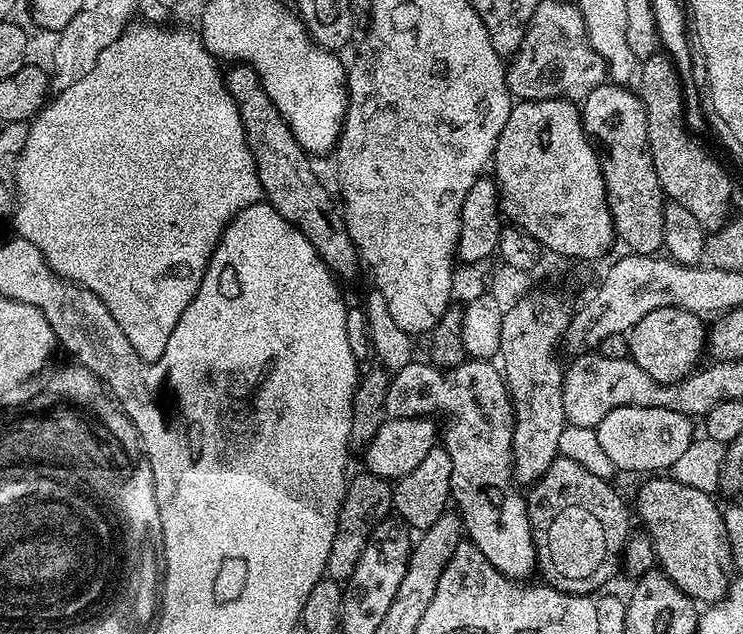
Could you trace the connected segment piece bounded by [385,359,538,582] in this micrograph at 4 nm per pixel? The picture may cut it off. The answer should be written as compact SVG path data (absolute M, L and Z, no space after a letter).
M474 359L456 368L445 369L431 362L413 362L404 369L393 371L390 377L385 410L391 419L428 418L436 414L432 412L452 412L456 408L454 460L457 465L464 464L464 480L455 481L454 504L466 529L467 539L484 555L486 562L490 562L490 566L497 568L506 578L527 581L527 576L538 568L536 540L528 517L528 501L512 474L512 435L516 425L516 410L501 369L495 363Z

